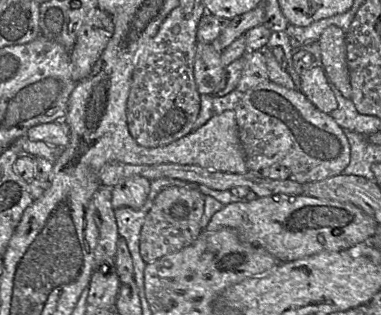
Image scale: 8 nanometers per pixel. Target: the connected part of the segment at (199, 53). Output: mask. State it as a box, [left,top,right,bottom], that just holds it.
[194,44,224,95]

